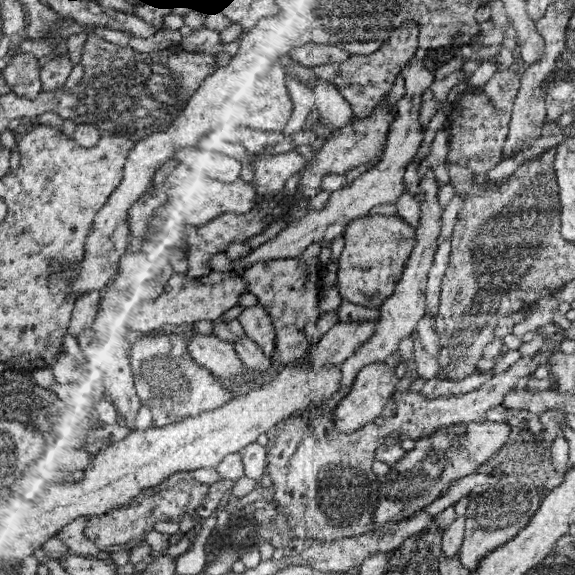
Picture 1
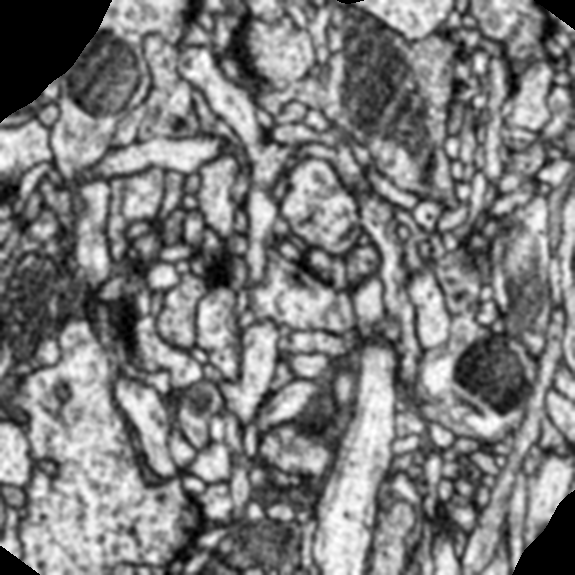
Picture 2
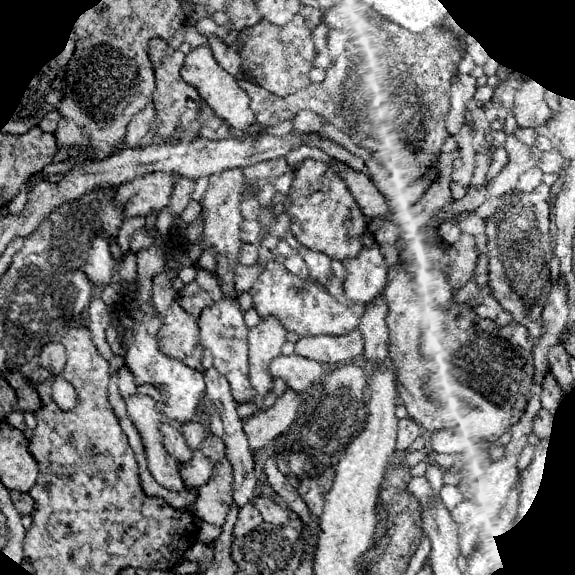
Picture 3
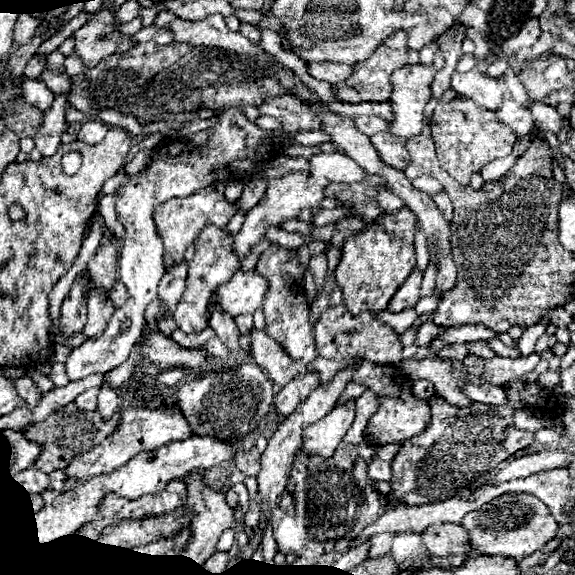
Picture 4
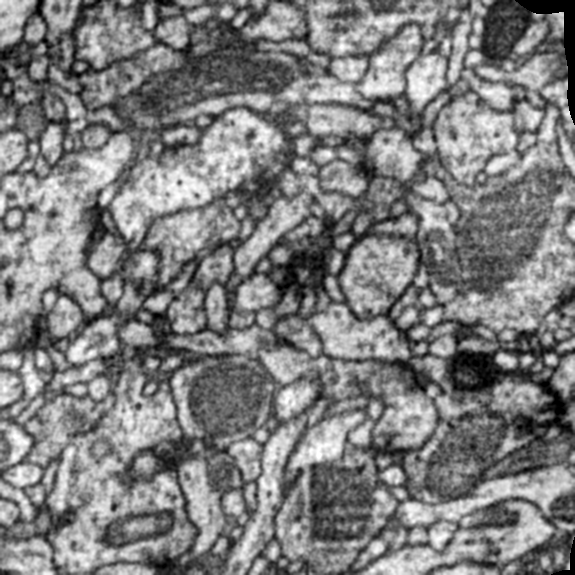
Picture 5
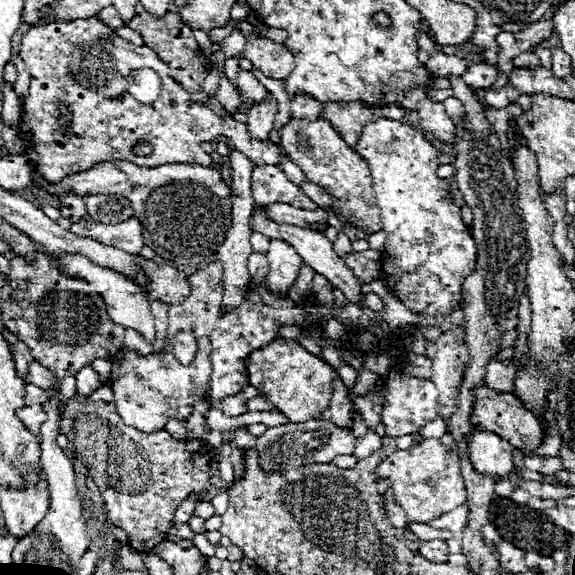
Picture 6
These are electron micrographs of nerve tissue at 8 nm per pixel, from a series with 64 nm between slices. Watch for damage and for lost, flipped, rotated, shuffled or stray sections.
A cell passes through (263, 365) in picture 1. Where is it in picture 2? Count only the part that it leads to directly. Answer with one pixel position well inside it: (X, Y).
(313, 366)

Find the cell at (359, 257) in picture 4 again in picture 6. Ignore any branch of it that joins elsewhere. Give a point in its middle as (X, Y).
(302, 387)

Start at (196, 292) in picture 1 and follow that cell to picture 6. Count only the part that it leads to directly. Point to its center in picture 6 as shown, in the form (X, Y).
(284, 264)

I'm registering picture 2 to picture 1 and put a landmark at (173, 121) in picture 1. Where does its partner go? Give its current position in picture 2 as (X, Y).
(82, 273)

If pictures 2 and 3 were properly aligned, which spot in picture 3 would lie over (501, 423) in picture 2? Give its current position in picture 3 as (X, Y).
(498, 418)

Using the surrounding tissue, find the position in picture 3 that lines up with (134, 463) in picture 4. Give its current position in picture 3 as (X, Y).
(331, 523)

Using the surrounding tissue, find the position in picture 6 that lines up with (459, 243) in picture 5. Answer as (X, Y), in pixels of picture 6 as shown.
(315, 462)

